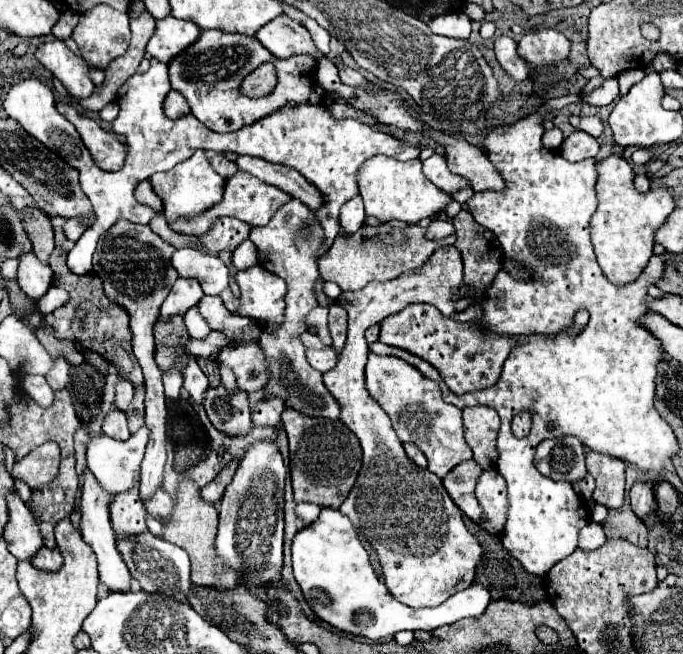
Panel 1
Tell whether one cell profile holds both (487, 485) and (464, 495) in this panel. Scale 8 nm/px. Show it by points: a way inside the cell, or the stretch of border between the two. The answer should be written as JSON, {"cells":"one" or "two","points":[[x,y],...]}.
{"cells":"two","points":[[480,525],[485,524],[485,522],[487,522],[487,519],[484,510],[480,505],[480,502],[476,498],[475,489],[480,476],[485,470]]}

